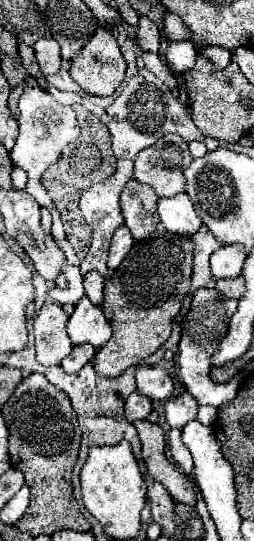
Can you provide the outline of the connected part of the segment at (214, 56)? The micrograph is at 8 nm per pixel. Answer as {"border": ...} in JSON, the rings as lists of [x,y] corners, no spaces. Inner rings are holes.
{"border":[[[208,45],[206,49],[202,49],[202,55],[206,59],[210,59],[214,65],[218,65],[218,67],[224,69],[228,65],[228,59],[232,57],[232,51],[222,49],[222,47],[216,47],[216,45]]]}

